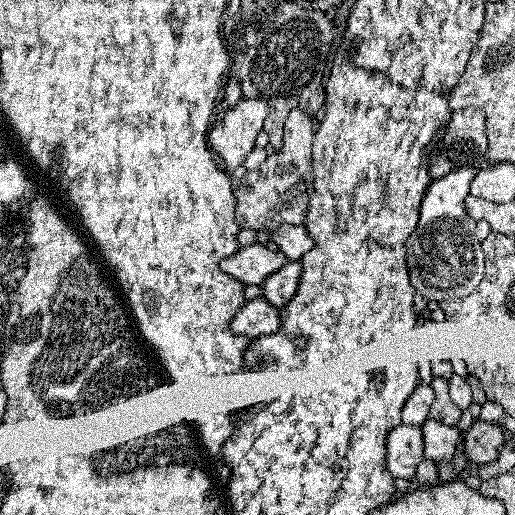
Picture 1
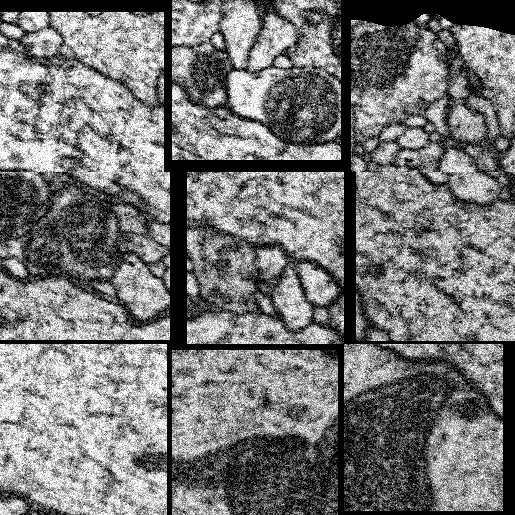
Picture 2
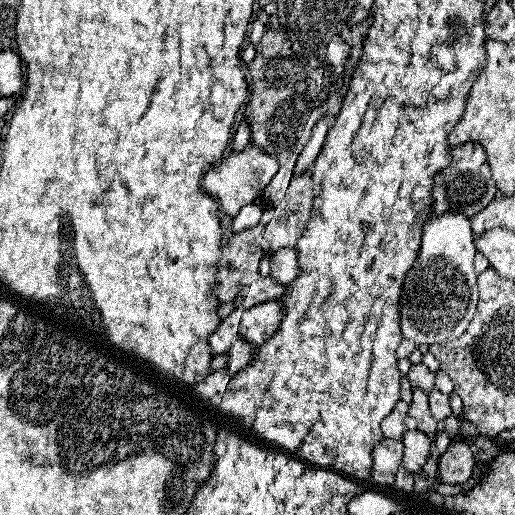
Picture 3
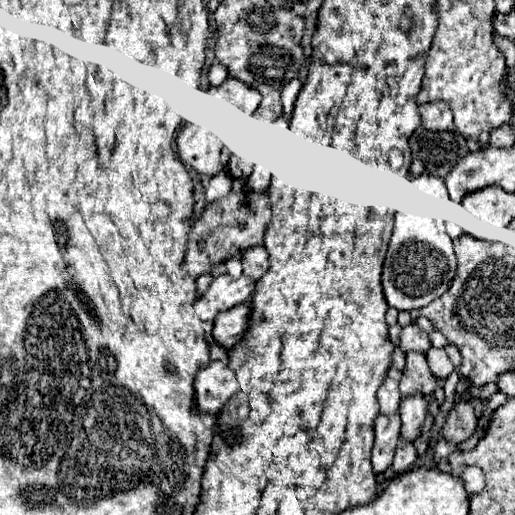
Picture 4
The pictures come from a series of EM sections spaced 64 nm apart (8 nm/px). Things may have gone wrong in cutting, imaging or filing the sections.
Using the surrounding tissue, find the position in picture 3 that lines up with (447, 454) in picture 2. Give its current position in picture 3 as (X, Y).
(126, 484)

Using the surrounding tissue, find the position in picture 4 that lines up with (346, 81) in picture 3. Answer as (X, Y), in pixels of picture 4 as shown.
(307, 56)

